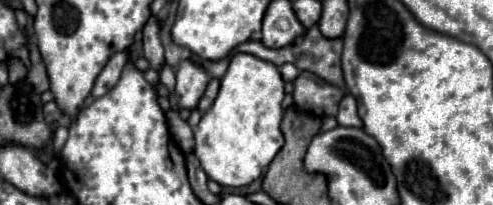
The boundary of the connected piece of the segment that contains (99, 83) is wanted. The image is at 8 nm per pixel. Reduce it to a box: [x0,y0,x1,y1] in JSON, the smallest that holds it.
[93,50,129,98]

